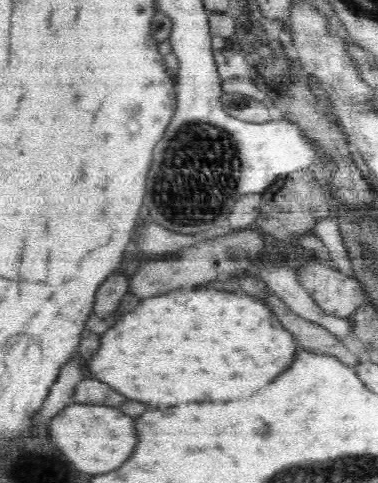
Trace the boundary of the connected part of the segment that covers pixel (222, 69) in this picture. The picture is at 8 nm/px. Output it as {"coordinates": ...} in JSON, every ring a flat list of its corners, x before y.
{"coordinates":[[226,48,219,49,214,51,214,59,221,82,229,81,231,78,254,80,258,75,248,55,243,51,233,52]]}

